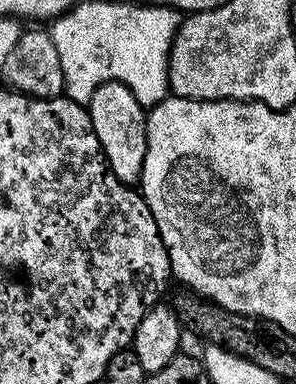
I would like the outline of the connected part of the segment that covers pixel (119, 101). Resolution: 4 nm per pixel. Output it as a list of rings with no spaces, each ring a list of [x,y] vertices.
[[[119,82],[103,83],[95,88],[87,109],[91,116],[91,128],[95,136],[99,136],[99,144],[103,148],[105,158],[109,162],[111,172],[120,182],[137,184],[141,180],[141,169],[147,152],[147,136],[145,135],[146,107],[132,95],[130,88]]]

